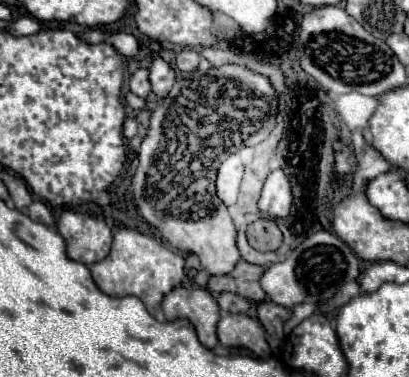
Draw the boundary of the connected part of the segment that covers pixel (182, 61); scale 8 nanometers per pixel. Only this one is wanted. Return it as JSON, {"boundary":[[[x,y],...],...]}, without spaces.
{"boundary":[[[181,50],[179,54],[177,54],[177,68],[181,70],[181,72],[193,72],[195,68],[197,68],[197,64],[199,64],[199,60],[201,60],[201,56],[199,56],[199,52],[195,52],[195,50]]]}

